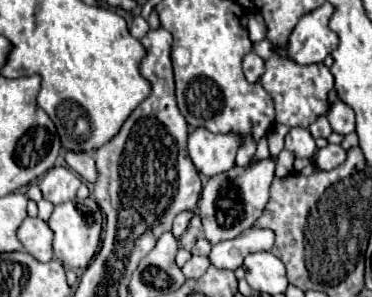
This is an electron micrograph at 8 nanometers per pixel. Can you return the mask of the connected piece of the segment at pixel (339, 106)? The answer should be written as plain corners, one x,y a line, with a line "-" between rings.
337,101
337,103
333,103
329,107
327,119
329,119
333,131
339,133
339,135
347,135
347,133
353,133
355,131
355,113
343,101

